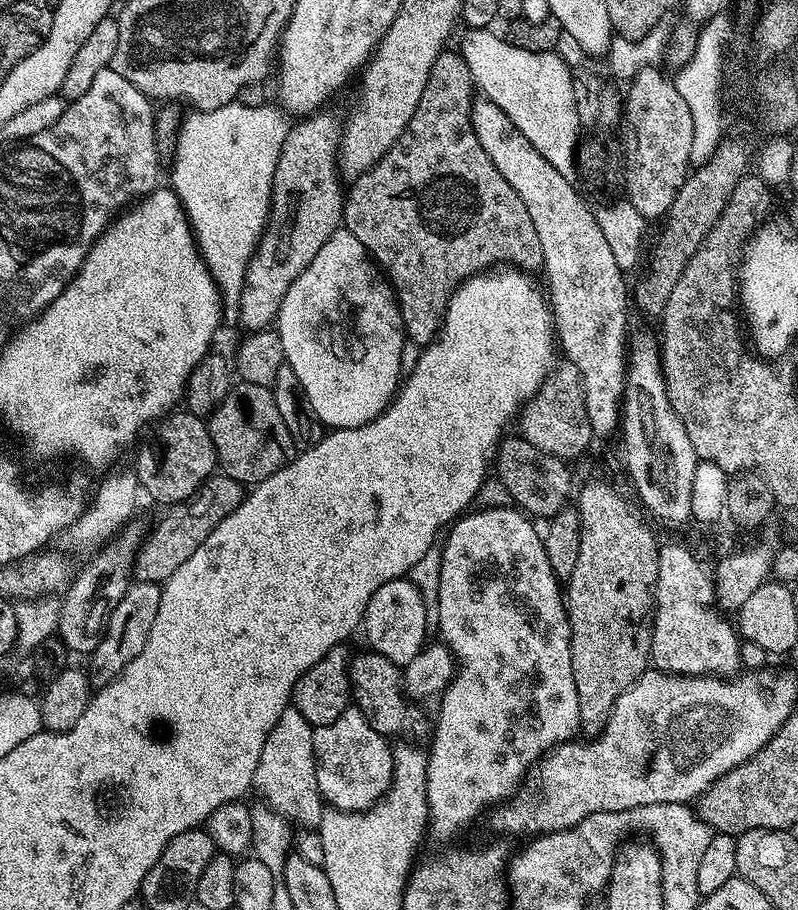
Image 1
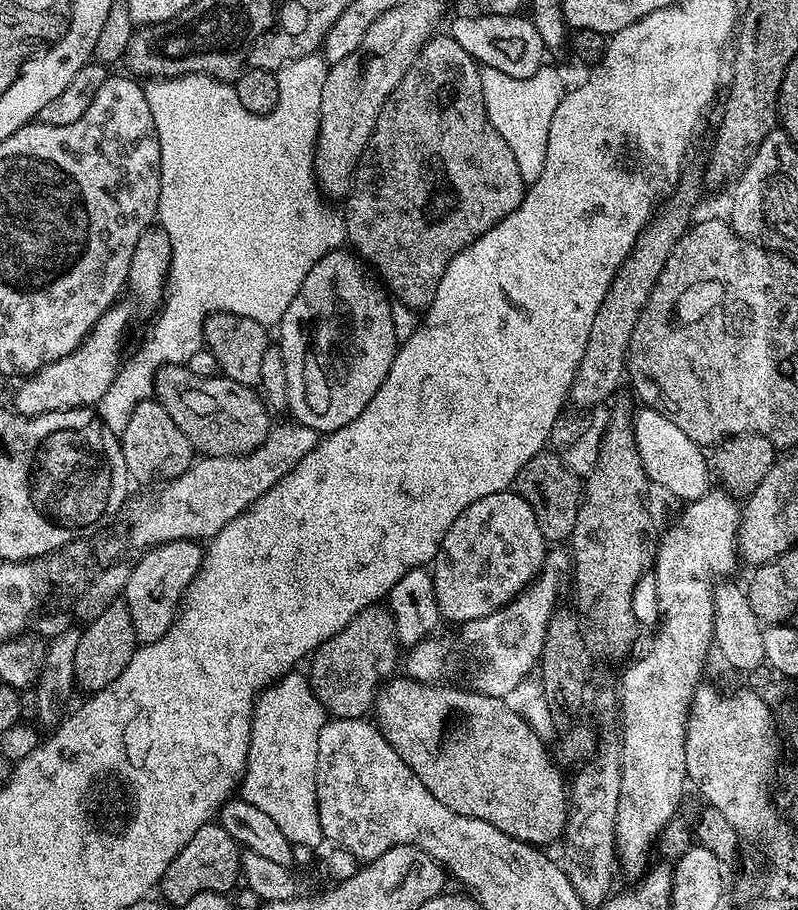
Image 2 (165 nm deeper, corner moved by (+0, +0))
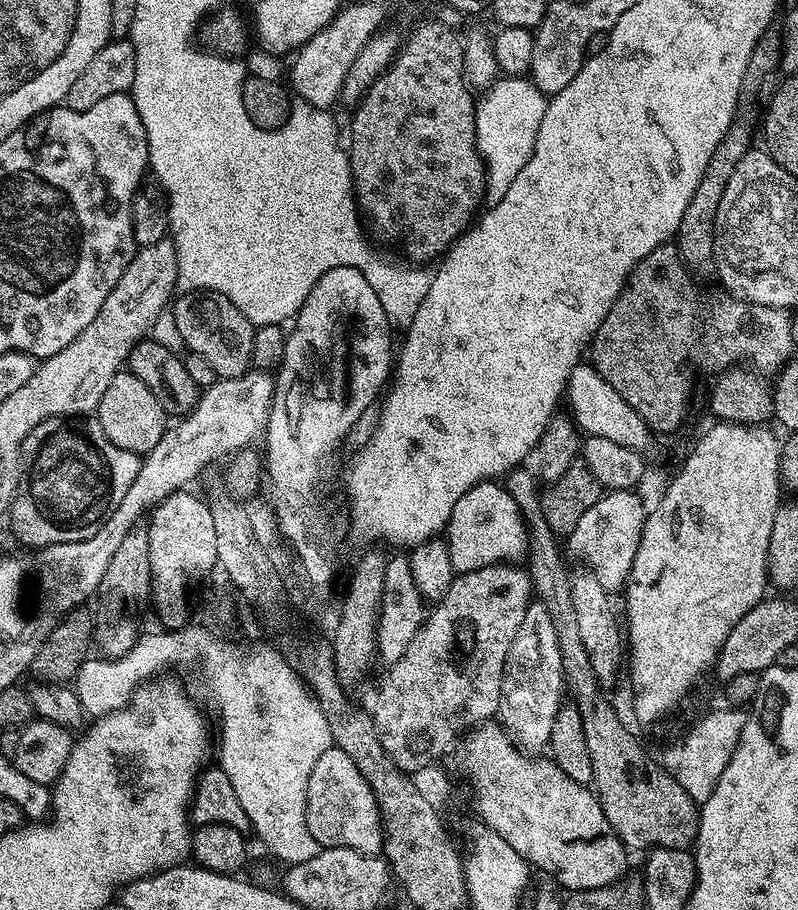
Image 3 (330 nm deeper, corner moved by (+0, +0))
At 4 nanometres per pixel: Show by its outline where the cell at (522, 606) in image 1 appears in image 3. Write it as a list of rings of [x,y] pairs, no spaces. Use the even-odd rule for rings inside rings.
[[[500,482],[475,484],[458,502],[448,520],[446,539],[450,550],[450,562],[457,573],[483,568],[485,564],[516,562],[528,550],[528,525],[514,498]]]

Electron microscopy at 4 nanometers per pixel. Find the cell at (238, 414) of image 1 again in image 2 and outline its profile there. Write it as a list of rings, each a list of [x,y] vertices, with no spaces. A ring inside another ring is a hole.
[[[167,364],[156,371],[155,399],[174,418],[174,426],[186,434],[186,438],[192,443],[193,449],[201,457],[214,456],[244,456],[266,442],[267,434],[274,425],[270,415],[270,409],[262,399],[261,393],[255,387],[234,382],[229,376],[217,374],[210,378],[195,376],[187,366],[182,364]]]

